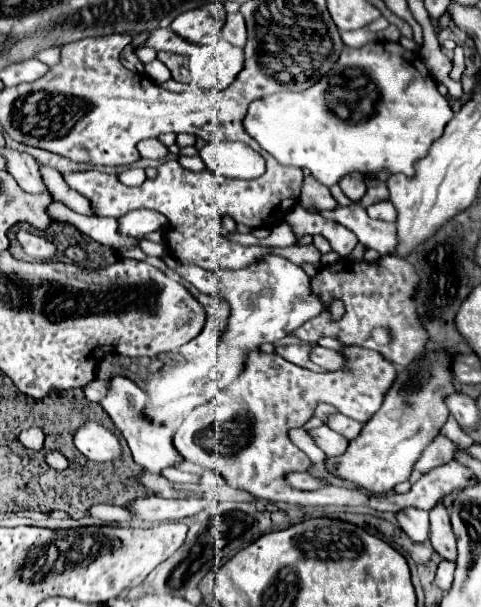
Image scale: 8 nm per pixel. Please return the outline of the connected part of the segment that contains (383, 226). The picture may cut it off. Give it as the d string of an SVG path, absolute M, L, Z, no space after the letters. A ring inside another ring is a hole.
M337 206L335 210L323 212L321 216L347 226L351 232L355 232L355 236L365 248L373 248L381 256L393 254L399 244L397 224L383 222L383 220L371 220L365 208L361 206Z

